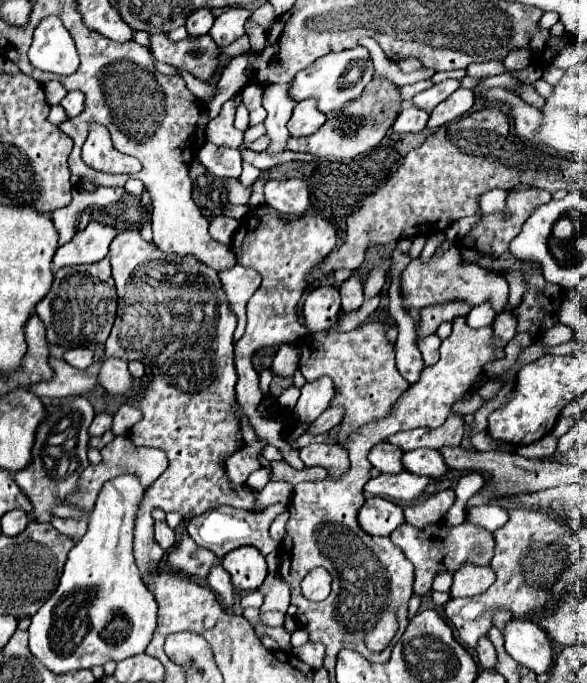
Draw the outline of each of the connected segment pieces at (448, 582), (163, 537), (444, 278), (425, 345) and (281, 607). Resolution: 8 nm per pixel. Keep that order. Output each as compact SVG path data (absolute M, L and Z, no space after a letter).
M442 572L434 578L434 590L438 592L450 592L450 586L452 586L452 574L450 572Z
M156 508L152 512L152 518L154 518L154 528L156 528L156 542L168 552L174 544L176 544L176 536L174 536L174 530L168 528L166 520L164 520L164 512L160 508Z
M446 240L438 254L438 258L428 260L424 265L417 265L417 259L412 259L408 266L400 274L400 292L404 296L404 310L420 310L426 306L434 304L444 304L444 302L466 302L470 306L480 306L484 302L490 302L494 310L502 310L508 302L508 282L484 268L472 266L472 264L462 264L458 260L458 250L454 250L454 244Z
M434 334L434 336L428 336L426 340L418 340L418 348L424 356L424 364L436 364L438 362L438 348L440 348L440 338Z
M276 572L268 574L268 578L264 582L264 594L266 594L264 604L260 606L262 612L274 610L274 612L284 614L286 608L290 606L290 588Z

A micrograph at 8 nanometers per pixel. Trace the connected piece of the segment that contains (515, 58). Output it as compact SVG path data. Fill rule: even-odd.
M513 50L504 59L504 67L509 71L520 71L531 64L532 54L528 50Z

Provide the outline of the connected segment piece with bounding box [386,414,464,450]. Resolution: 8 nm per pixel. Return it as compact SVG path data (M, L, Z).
M450 414L446 422L434 430L418 428L396 432L386 438L386 442L398 446L400 450L414 450L414 448L432 448L440 450L444 446L460 446L464 436L464 418L460 414Z

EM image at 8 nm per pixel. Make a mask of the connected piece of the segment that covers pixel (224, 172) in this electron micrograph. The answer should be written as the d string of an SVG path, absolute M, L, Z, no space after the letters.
M206 142L198 152L200 162L218 178L238 178L242 172L242 156L238 148L226 148Z

